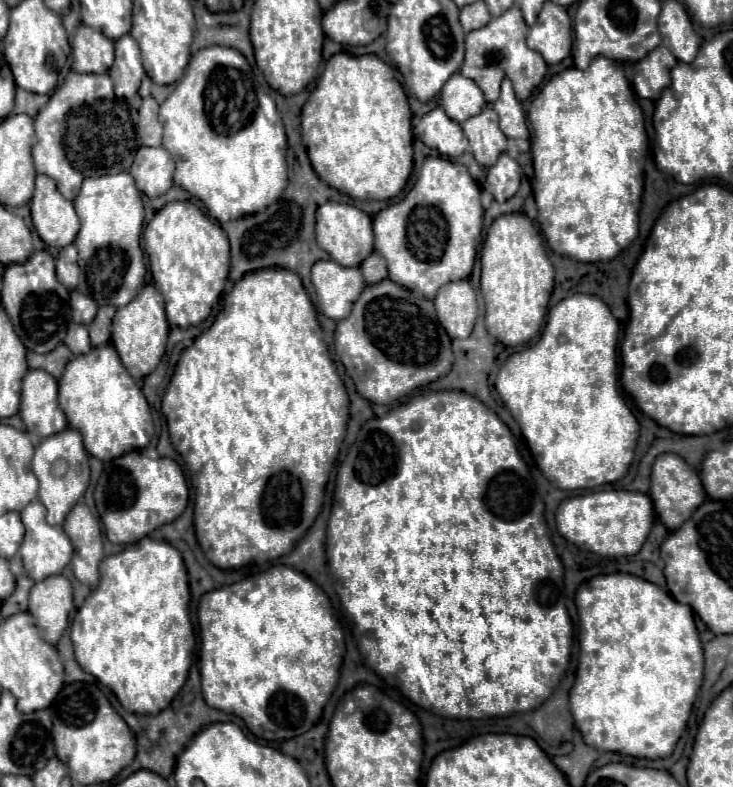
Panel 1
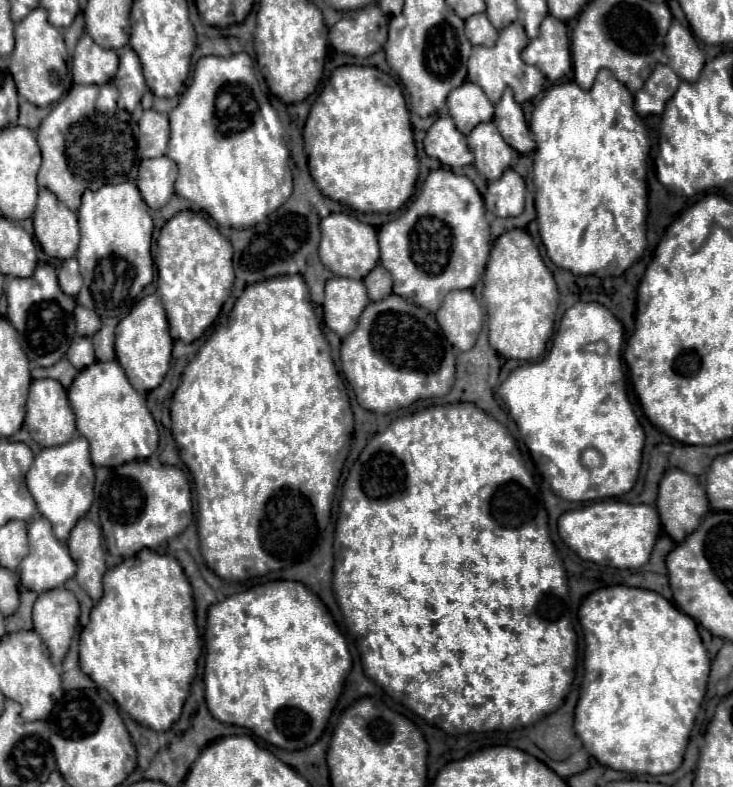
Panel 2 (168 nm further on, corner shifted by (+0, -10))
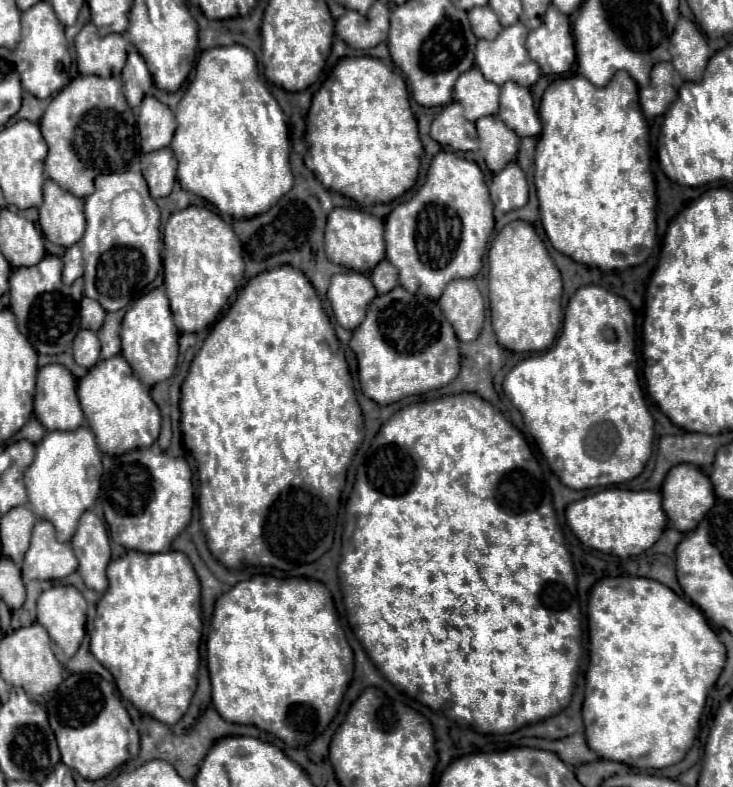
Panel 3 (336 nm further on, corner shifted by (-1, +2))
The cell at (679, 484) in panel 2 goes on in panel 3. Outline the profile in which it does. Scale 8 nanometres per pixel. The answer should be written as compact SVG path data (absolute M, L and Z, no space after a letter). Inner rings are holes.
M676 464L662 484L662 508L666 510L670 524L680 532L694 530L704 514L714 506L714 500L716 496L710 478L692 464Z

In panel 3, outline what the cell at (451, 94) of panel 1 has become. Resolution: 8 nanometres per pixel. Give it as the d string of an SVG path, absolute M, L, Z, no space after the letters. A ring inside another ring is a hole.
M470 68L462 74L454 86L454 100L464 106L466 120L476 122L482 116L492 116L498 112L500 88L486 80L478 68Z

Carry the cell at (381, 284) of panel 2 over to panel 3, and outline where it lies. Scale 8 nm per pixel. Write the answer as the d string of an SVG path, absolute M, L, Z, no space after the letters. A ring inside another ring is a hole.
M382 260L372 270L372 282L374 282L374 288L378 290L378 294L386 294L394 286L398 286L398 270L388 260Z

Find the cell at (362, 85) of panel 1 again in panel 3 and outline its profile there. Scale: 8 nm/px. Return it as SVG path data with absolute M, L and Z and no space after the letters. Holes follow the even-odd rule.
M370 56L342 58L336 64L322 88L312 98L305 140L308 146L304 158L306 167L328 190L334 190L362 207L390 203L406 190L410 190L418 178L420 158L424 154L422 142L418 138L416 118L410 110L410 98L404 78L388 68L382 60Z

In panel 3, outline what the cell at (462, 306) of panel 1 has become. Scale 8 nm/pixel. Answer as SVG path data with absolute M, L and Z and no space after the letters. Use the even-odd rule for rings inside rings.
M454 280L438 300L458 340L472 342L484 324L484 300L474 280Z

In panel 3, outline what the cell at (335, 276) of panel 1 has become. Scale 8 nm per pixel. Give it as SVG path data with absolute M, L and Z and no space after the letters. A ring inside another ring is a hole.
M344 272L334 274L328 288L328 298L332 302L332 310L336 322L346 330L356 330L366 316L366 308L376 298L374 284L368 276L360 272Z

